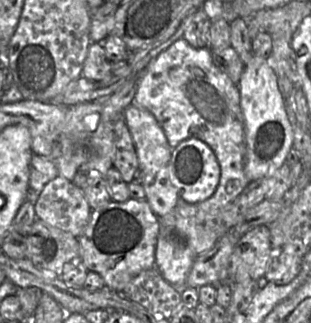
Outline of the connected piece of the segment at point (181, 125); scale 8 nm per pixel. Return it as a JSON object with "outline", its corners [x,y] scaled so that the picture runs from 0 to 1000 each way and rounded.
{"outline":[[[582,115],[479,198],[444,266],[431,322],[498,362],[553,461],[627,424],[685,464],[707,511],[707,557],[675,613],[608,632],[576,610],[566,647],[592,672],[695,653],[804,567],[785,533],[788,402],[762,263],[691,204],[672,146],[624,149]]]}

